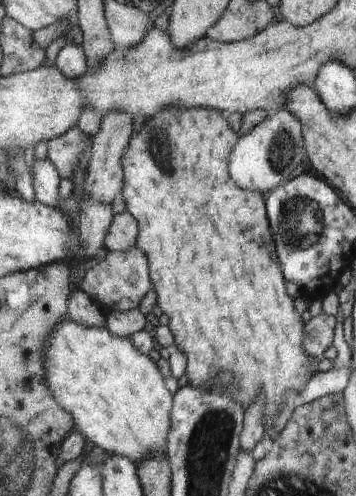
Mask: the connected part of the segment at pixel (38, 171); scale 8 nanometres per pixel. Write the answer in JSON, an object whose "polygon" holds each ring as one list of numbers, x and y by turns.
{"polygon":[[47,158,45,160,35,160,31,170,33,172,35,200,52,208,60,206,58,183,61,177,57,167]]}

